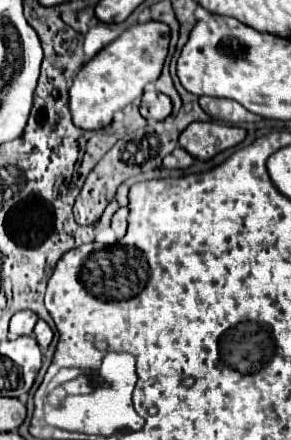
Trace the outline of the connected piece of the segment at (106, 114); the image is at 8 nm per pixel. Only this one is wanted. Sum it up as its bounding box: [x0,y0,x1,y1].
[69,21,169,131]

